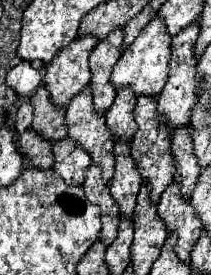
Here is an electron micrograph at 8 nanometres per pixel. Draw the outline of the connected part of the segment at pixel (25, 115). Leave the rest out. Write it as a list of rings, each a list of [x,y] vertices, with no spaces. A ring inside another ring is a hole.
[[[20,106],[18,108],[18,114],[16,114],[16,130],[18,130],[18,134],[22,134],[26,128],[30,128],[32,112],[34,112],[32,106]]]

